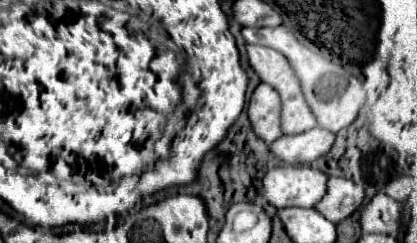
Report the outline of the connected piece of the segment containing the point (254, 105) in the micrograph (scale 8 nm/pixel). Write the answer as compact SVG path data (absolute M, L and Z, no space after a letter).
M261 83L249 101L249 119L253 125L253 131L257 137L261 137L267 143L277 141L283 131L281 131L281 97L279 93L267 85Z

